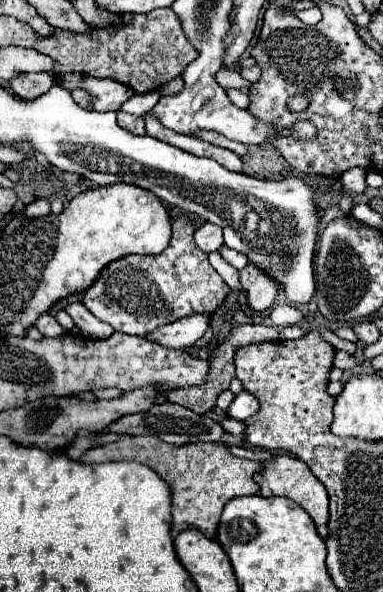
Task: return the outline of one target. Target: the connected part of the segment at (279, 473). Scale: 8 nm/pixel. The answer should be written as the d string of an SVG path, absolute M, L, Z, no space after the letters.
M277 455L271 461L263 463L263 471L259 471L255 475L257 485L261 487L261 495L263 497L275 497L275 495L283 495L293 499L295 503L299 503L313 519L313 523L317 525L317 533L327 539L327 519L329 519L329 499L327 499L327 491L325 485L309 471L309 467L305 467L305 463L293 455Z

